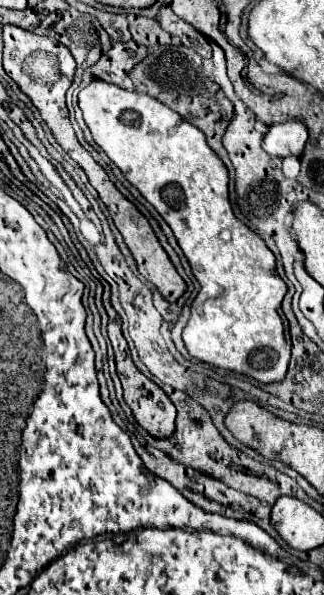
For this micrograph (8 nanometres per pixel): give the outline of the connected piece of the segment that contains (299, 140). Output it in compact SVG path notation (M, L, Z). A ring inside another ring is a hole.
M287 121L269 127L263 137L263 149L273 157L301 157L307 141L307 127L301 121Z

